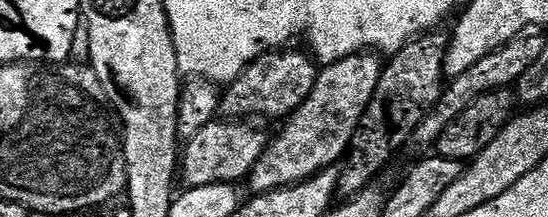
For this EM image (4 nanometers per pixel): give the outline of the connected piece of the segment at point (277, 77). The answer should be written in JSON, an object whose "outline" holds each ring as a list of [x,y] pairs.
{"outline":[[[276,49],[259,56],[250,63],[222,92],[221,111],[227,117],[251,117],[247,115],[283,115],[290,116],[299,108],[315,87],[320,68],[316,60],[306,50]]]}

